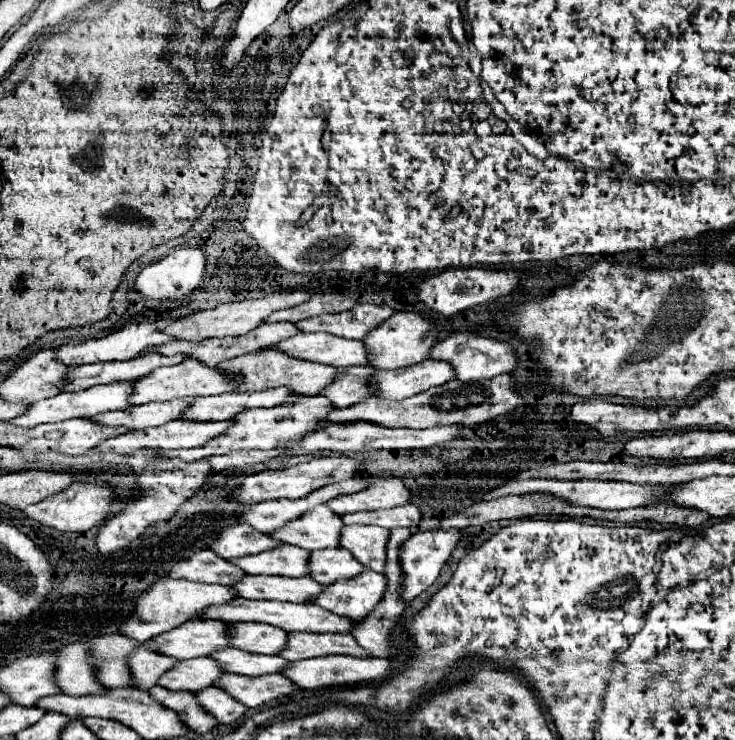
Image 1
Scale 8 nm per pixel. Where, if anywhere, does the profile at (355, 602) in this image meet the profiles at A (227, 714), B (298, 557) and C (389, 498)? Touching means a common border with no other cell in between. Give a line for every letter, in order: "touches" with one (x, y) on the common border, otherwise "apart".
A: apart
B: apart
C: apart

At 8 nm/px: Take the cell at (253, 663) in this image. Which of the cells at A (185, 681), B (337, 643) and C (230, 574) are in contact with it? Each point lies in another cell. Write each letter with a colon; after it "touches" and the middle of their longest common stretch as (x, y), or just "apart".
A: touches (217, 664)
B: touches (284, 658)
C: apart

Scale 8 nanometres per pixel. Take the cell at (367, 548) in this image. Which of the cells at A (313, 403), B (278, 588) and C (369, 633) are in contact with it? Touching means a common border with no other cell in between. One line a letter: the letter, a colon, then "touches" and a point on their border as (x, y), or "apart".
A: apart
B: apart
C: touches (384, 551)

